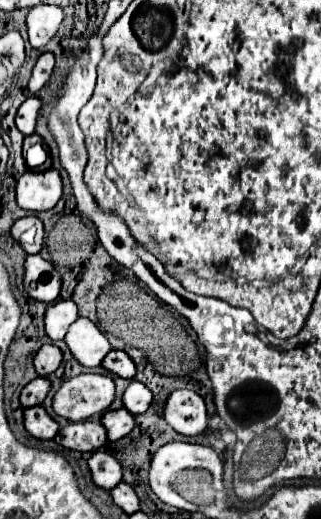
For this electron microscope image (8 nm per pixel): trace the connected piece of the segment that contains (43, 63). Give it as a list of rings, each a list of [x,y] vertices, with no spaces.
[[[45,52],[39,56],[35,68],[33,68],[33,74],[31,74],[31,80],[29,80],[29,92],[31,94],[37,94],[39,88],[45,86],[45,82],[49,80],[51,72],[53,72],[53,66],[55,66],[55,58],[51,52]]]

